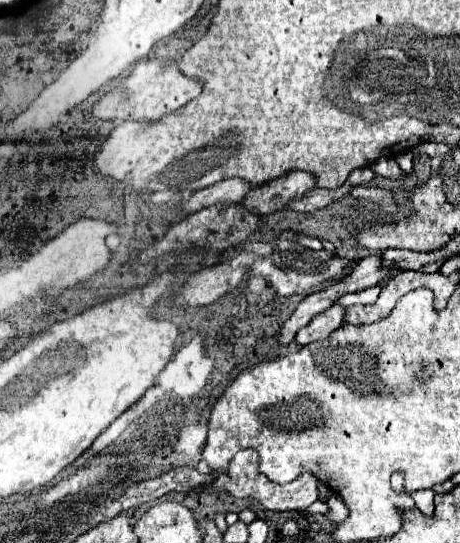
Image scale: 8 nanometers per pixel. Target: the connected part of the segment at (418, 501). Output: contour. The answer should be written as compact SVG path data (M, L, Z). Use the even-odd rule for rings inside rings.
M421 489L417 493L411 493L415 507L423 513L423 515L433 515L433 497L435 493L431 489Z

